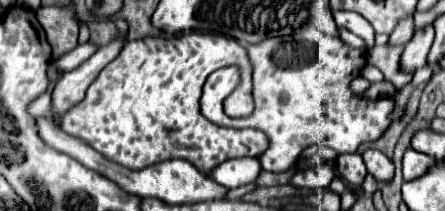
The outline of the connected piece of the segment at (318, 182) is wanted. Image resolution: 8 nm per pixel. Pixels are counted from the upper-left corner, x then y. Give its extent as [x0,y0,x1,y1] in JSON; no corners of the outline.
[291,167,335,189]

